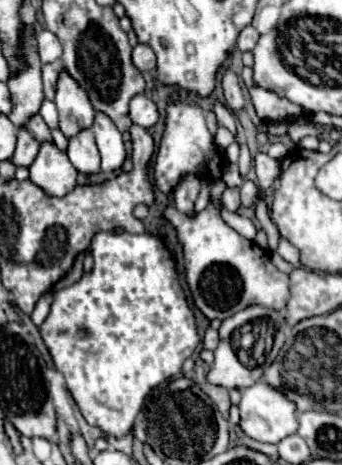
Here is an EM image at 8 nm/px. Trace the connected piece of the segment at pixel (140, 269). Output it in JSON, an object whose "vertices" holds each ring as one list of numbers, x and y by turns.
{"vertices":[[97,232,91,240,91,254,91,272,83,274,73,286,53,294,51,312,39,330,83,418,91,426,119,438,131,430,149,390,181,372,181,364,195,352,199,336,195,314,179,284,173,252,165,246,163,236,151,232]]}

